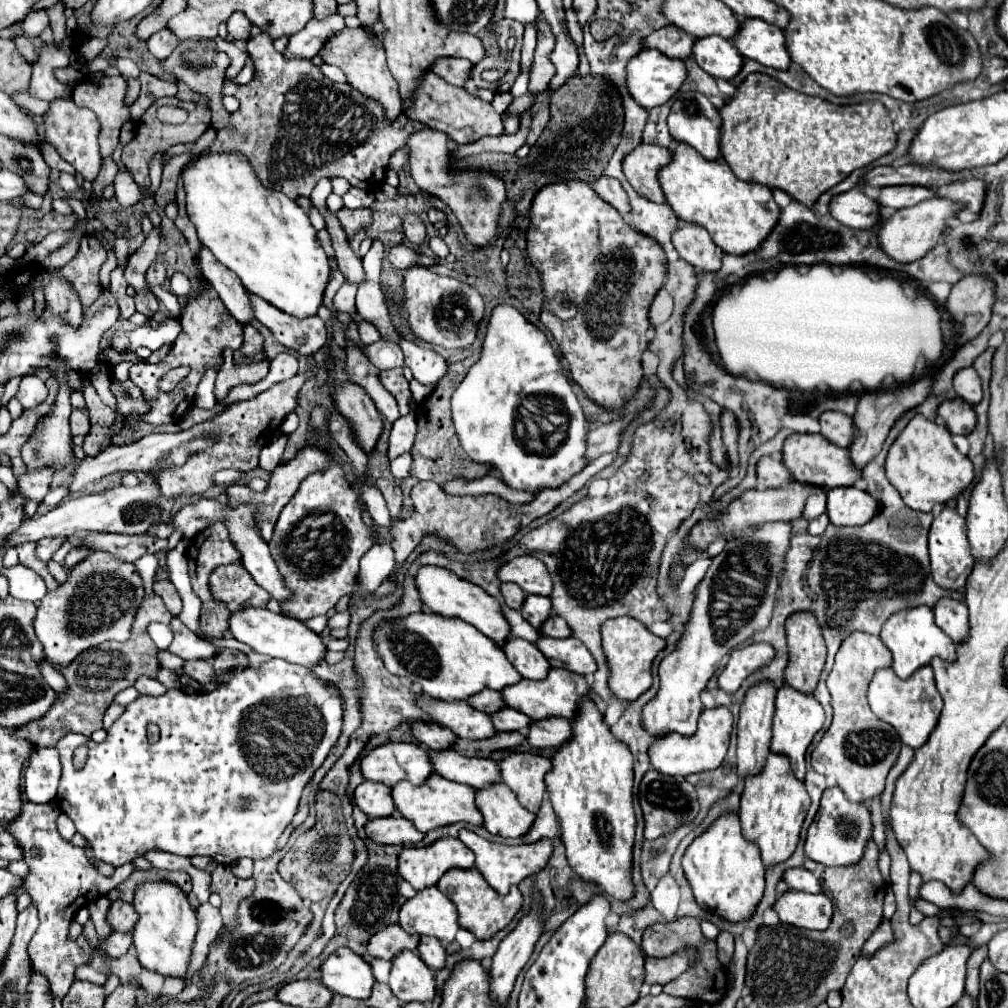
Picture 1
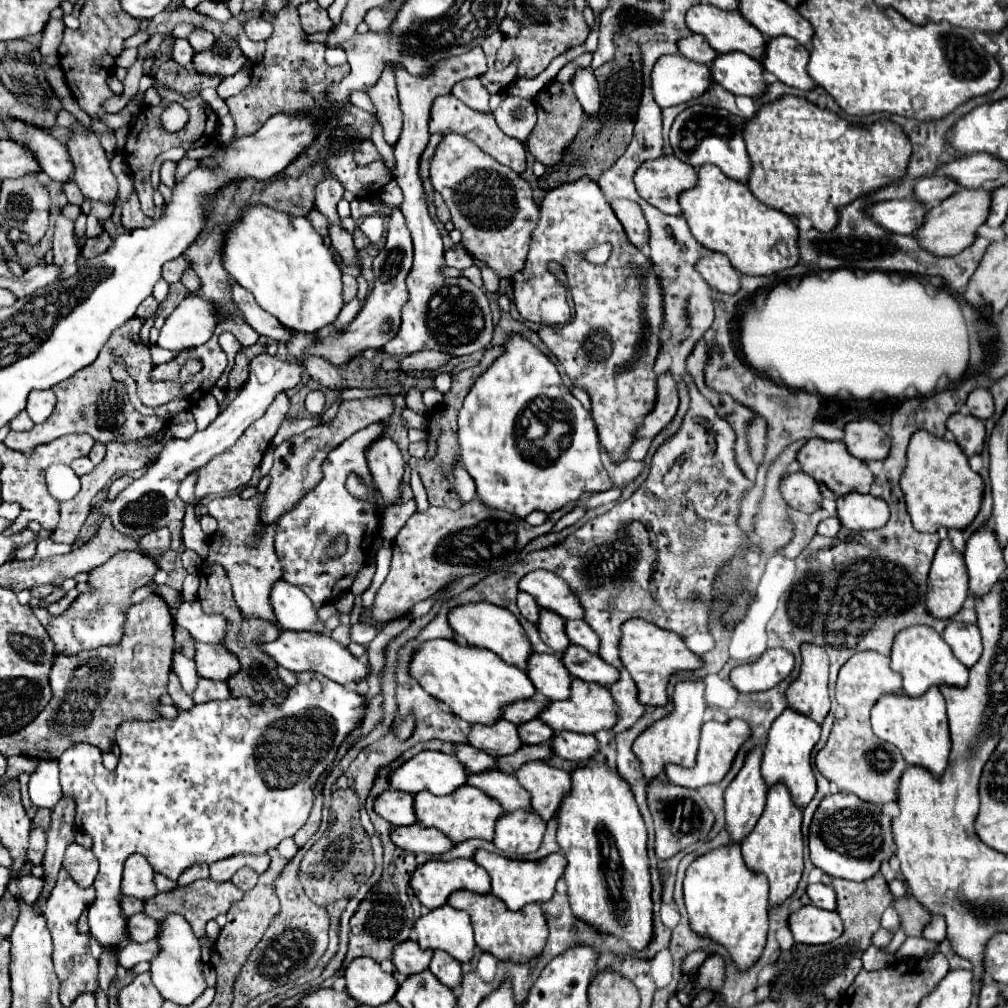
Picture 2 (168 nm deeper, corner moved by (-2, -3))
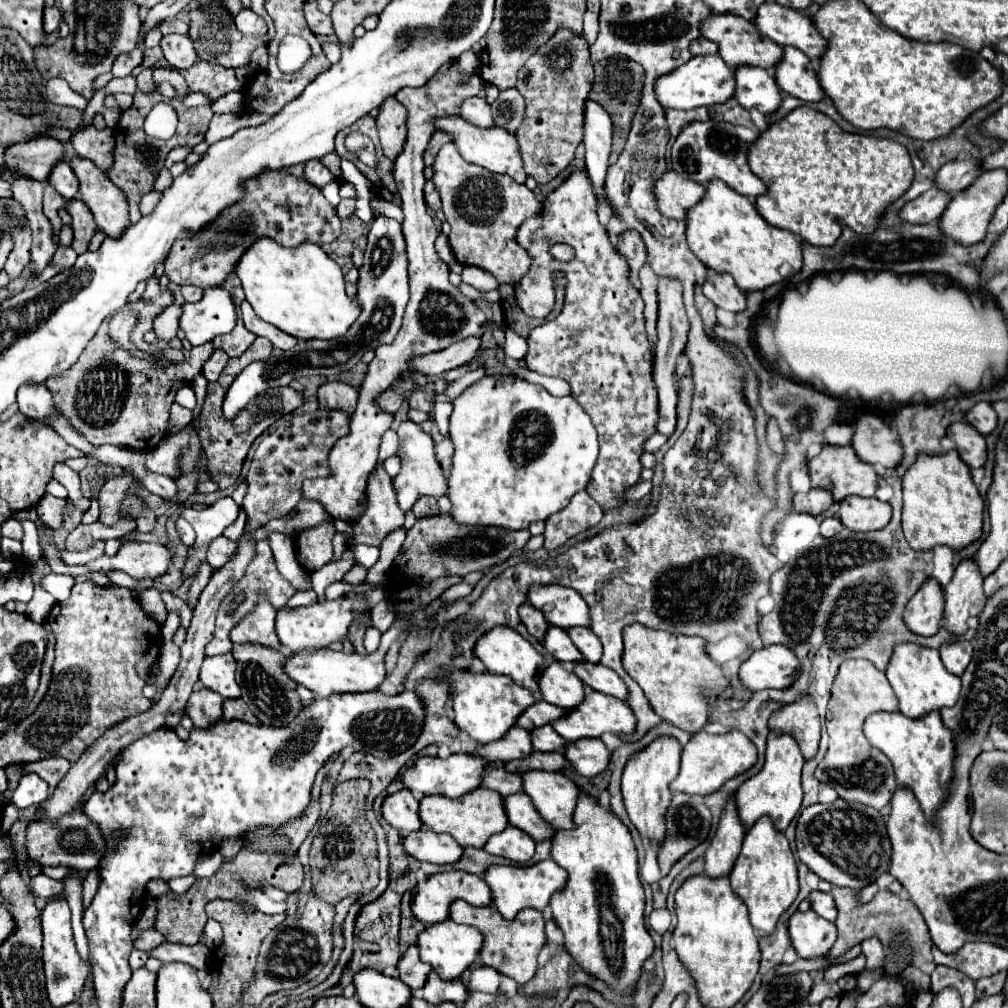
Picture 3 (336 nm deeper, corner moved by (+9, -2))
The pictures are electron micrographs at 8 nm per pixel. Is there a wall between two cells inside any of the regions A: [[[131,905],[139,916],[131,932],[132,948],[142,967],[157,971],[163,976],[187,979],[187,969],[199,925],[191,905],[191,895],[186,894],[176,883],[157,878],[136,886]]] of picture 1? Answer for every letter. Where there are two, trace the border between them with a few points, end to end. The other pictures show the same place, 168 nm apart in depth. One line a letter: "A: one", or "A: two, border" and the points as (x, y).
A: one

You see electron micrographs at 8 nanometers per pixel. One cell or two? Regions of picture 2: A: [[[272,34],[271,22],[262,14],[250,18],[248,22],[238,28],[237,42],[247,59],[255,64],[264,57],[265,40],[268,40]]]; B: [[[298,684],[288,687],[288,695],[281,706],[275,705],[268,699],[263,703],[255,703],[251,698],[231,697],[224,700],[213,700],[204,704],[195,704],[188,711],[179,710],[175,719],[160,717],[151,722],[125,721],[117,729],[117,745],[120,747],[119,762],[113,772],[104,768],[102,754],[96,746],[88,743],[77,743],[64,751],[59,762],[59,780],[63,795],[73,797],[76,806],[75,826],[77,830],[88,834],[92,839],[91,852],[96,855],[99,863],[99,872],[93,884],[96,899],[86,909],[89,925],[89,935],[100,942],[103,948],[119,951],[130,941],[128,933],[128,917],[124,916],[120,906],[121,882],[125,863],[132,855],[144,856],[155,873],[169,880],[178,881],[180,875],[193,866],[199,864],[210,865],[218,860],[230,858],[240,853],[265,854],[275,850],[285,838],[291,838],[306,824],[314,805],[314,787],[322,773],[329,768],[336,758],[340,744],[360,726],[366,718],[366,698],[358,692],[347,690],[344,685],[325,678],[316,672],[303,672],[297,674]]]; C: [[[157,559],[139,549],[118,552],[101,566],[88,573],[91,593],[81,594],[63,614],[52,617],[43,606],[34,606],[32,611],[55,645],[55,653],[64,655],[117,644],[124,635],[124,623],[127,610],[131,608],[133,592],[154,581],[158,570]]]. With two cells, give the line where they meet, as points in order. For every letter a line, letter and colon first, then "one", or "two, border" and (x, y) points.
A: two, border (243, 25), (244, 32), (250, 38), (255, 41), (264, 41)
B: one
C: one

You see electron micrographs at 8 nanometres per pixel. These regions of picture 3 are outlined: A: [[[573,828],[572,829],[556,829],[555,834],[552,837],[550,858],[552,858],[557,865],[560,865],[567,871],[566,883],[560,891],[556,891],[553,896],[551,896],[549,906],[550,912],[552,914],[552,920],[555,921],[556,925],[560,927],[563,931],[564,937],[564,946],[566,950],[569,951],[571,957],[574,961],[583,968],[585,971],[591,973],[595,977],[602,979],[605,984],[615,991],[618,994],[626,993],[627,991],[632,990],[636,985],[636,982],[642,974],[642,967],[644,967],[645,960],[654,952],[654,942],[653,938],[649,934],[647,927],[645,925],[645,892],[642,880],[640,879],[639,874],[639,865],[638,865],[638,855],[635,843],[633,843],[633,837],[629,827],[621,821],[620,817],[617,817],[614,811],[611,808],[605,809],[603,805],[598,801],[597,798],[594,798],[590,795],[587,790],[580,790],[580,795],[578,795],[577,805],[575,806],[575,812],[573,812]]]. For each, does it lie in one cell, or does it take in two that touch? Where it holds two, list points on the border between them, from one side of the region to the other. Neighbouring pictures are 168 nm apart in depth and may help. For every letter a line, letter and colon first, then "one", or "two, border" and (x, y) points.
A: one

